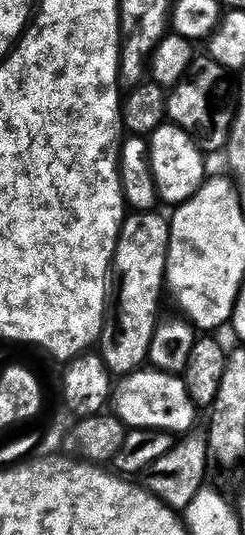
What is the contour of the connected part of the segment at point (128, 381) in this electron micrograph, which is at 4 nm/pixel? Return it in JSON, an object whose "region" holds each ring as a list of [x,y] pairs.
{"region":[[[141,368],[125,374],[115,383],[110,399],[111,409],[125,426],[133,430],[165,430],[183,436],[193,429],[198,407],[186,392],[183,377],[155,368]]]}

